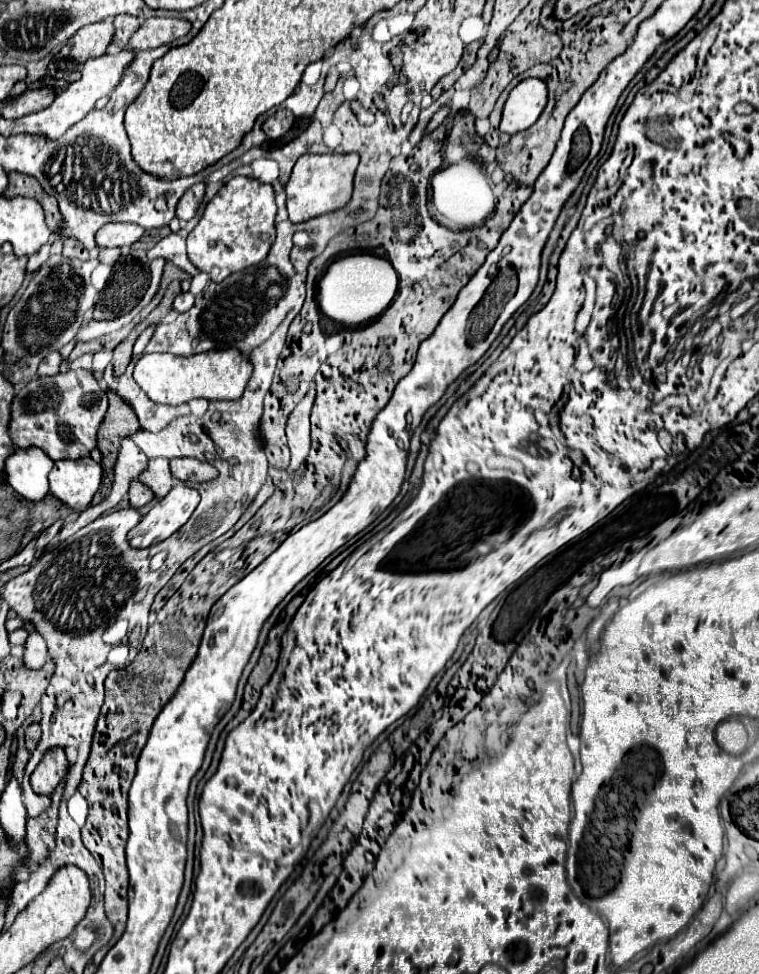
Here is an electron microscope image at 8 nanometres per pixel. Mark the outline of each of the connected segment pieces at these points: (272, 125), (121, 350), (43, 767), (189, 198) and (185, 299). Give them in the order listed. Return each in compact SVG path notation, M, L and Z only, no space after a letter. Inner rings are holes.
M278 109L264 121L262 129L270 139L280 139L292 127L292 123L294 123L294 113L288 109Z
M122 343L120 347L116 347L114 349L114 375L122 375L122 371L126 371L126 367L128 367L128 363L130 363L130 359L132 359L132 355L130 355L130 351L126 351L128 347Z
M54 747L48 749L38 767L30 775L30 785L38 795L52 795L56 785L64 779L68 771L68 761L64 755L64 749Z
M196 183L194 187L190 187L190 189L182 195L182 199L180 199L178 207L176 207L176 217L178 217L180 221L190 221L190 219L196 215L198 207L200 207L200 203L202 203L204 191L206 191L206 183Z
M180 293L180 295L176 297L176 301L174 301L174 309L176 309L178 313L188 311L192 305L194 305L194 295L192 295L192 293Z

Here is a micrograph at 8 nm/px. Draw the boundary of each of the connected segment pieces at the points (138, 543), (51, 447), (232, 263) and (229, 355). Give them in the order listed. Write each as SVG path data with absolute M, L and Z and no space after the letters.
M184 483L174 485L170 493L164 499L160 499L148 511L148 515L144 515L142 521L130 531L128 539L132 547L146 549L170 537L174 531L178 531L180 525L188 521L198 503L200 503L200 493L194 487L188 487Z
M78 369L52 377L32 379L12 401L10 437L18 449L40 447L50 459L82 459L96 447L96 431L106 415L106 391L98 385L92 371Z
M242 175L234 177L220 187L220 191L214 195L214 199L206 205L204 215L198 221L198 225L190 231L190 235L188 235L188 257L200 271L208 273L214 283L220 283L230 273L236 273L236 271L246 269L250 265L256 265L268 255L268 251L274 243L274 237L276 237L274 217L276 217L276 201L274 201L272 185L260 183L258 179L252 179L252 177L242 177Z
M238 349L206 351L190 357L176 357L170 353L144 353L134 367L134 381L154 403L162 405L180 405L196 397L222 401L242 397L252 369L252 363Z

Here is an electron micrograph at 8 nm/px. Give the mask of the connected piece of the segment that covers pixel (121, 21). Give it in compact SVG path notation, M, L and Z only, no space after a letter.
M118 15L114 19L114 25L116 25L116 33L114 33L114 41L112 45L118 47L118 49L124 49L132 37L132 33L140 27L140 21L134 19L132 15Z

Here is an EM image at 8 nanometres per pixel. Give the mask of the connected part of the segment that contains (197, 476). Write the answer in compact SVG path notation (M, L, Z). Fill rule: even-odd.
M182 457L182 459L172 459L170 461L170 471L174 477L178 477L184 483L202 483L210 481L216 477L216 469L210 463Z

